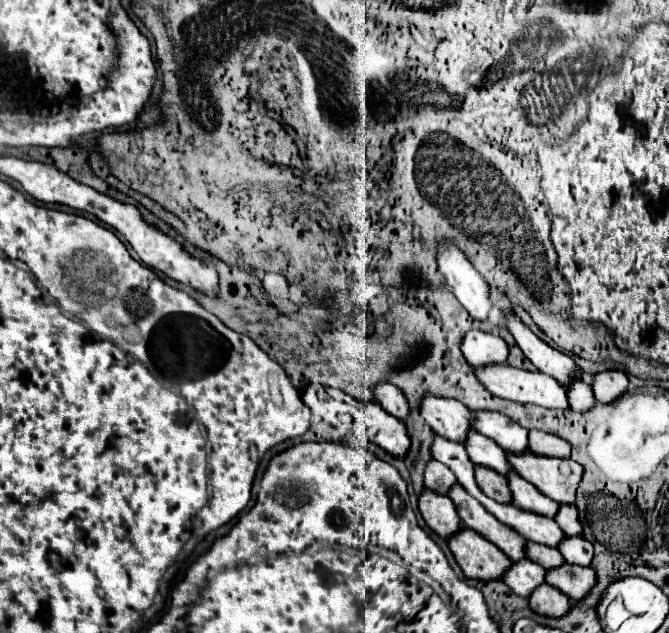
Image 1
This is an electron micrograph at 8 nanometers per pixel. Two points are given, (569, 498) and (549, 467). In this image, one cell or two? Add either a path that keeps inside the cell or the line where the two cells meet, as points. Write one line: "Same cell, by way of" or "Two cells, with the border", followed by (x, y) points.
Same cell, by way of (565, 497)

